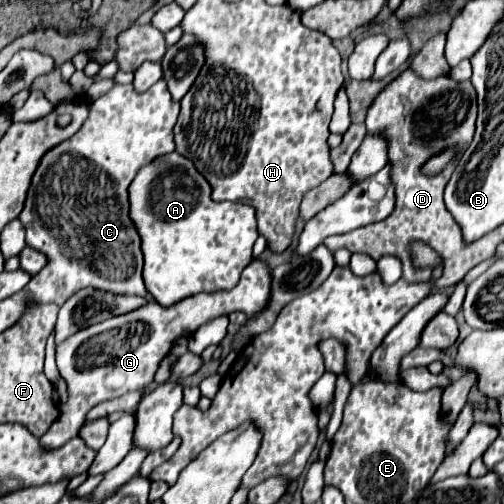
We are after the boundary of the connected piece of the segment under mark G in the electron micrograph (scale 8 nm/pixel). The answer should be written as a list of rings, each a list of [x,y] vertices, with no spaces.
[[[251,261],[241,273],[241,281],[231,291],[217,293],[201,293],[175,303],[173,307],[159,307],[157,303],[149,303],[133,313],[111,317],[103,323],[85,327],[71,337],[67,337],[61,345],[55,347],[55,361],[61,377],[67,383],[69,399],[61,407],[59,419],[49,427],[49,431],[41,437],[41,447],[61,447],[69,439],[73,439],[86,415],[99,403],[107,399],[121,397],[129,391],[137,391],[147,387],[153,381],[159,363],[171,351],[175,339],[193,335],[201,323],[207,323],[219,315],[229,315],[231,311],[243,311],[249,319],[265,309],[271,291],[271,271],[261,261]]]

